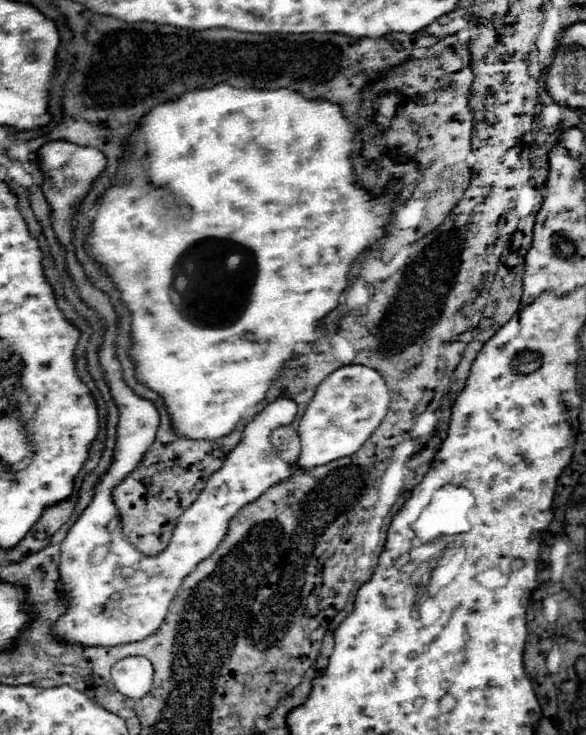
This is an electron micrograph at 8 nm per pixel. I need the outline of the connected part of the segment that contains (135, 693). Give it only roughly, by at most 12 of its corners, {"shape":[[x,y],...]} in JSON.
{"shape":[[143,656],[115,664],[115,688],[141,698],[153,686],[153,664]]}

